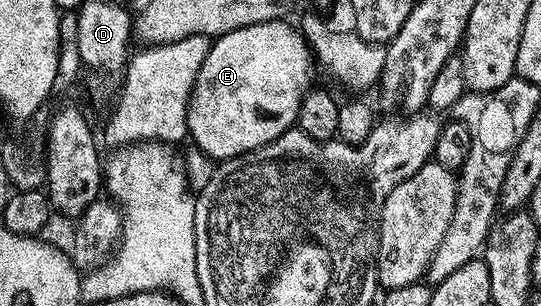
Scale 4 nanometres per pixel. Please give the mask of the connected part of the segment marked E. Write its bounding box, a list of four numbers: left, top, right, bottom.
[188,20,314,162]

